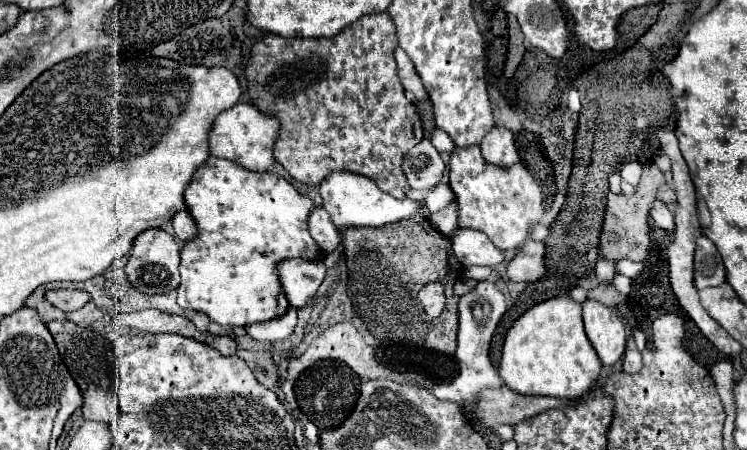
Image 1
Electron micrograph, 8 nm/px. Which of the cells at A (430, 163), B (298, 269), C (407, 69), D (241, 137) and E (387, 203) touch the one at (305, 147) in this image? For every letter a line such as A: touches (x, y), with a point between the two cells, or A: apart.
A: touches (402, 160)
B: apart
C: touches (396, 69)
D: touches (275, 118)
E: touches (366, 177)

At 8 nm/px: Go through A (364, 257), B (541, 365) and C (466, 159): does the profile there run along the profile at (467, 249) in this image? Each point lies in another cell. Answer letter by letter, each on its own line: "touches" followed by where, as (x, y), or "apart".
A: touches (454, 254)
B: apart
C: touches (484, 233)

